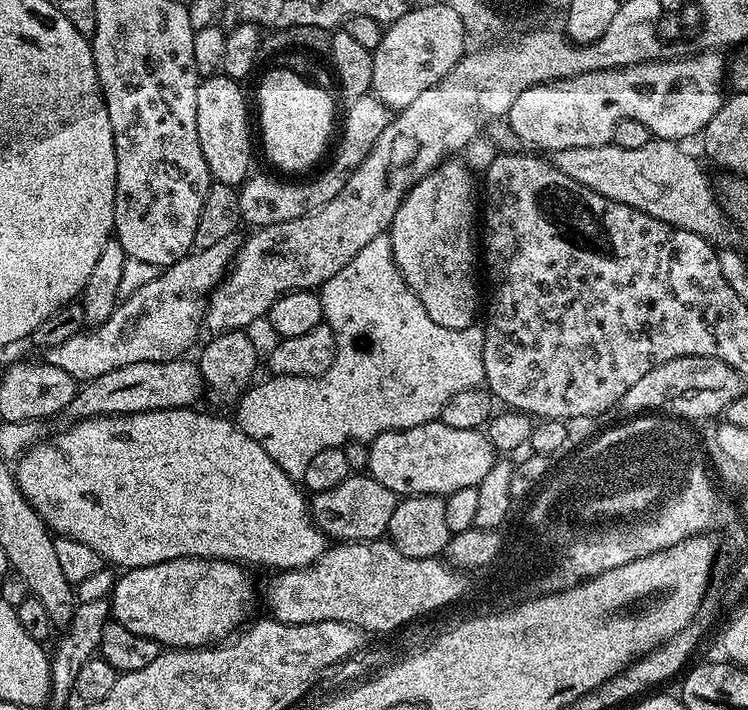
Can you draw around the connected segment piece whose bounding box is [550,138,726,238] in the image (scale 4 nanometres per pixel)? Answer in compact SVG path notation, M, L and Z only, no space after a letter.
M653 139L646 142L646 146L635 150L622 150L617 144L603 144L602 146L574 146L570 150L558 150L551 153L550 162L566 178L574 178L582 186L610 198L614 202L622 202L626 206L634 206L634 210L642 210L662 222L675 228L690 230L694 234L705 238L720 236L726 229L726 217L716 201L713 181L708 180L706 173L700 169L700 164L688 152L683 152L679 143L671 140Z

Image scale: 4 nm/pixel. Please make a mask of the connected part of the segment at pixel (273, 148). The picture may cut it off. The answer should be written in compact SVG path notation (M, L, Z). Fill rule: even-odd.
M276 66L272 70L260 80L258 136L264 139L264 152L269 162L277 164L281 173L304 172L314 167L328 148L328 139L332 136L332 119L336 116L336 108L332 105L333 93L288 69Z

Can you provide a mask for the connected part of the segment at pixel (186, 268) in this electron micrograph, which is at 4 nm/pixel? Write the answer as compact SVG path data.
M227 236L215 246L193 250L178 262L169 264L150 282L146 282L146 286L134 290L134 294L121 299L107 322L95 330L88 330L70 338L70 342L62 342L62 346L47 349L47 363L66 370L66 374L73 376L77 382L87 382L110 370L118 370L118 366L130 366L130 362L166 362L181 359L187 353L184 351L199 338L200 327L202 329L205 327L210 297L220 287L240 250L240 245L241 241L236 236Z

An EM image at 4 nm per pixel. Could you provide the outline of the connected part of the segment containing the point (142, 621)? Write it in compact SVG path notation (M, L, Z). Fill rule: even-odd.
M182 556L154 566L127 569L112 589L111 619L168 650L215 645L237 631L235 628L251 614L256 600L252 584L240 568L239 563L230 560Z

